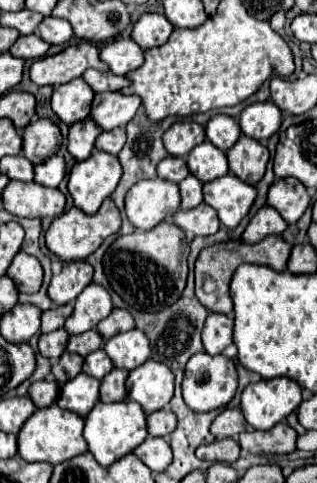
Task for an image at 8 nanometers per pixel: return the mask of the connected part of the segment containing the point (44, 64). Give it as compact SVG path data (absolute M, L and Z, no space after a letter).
M82 41L76 45L68 45L64 51L56 55L40 57L30 67L30 79L36 85L62 85L76 77L82 77L86 69L108 71L108 65L100 61L96 45Z

